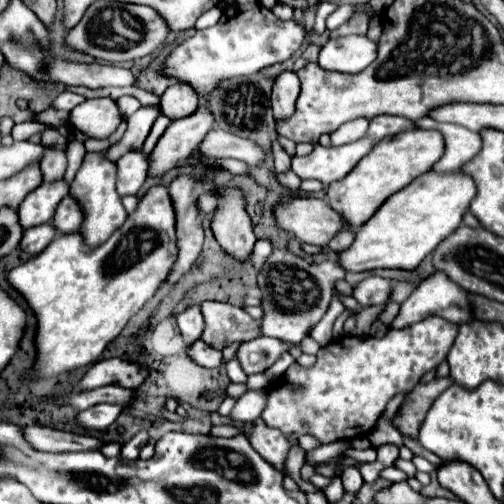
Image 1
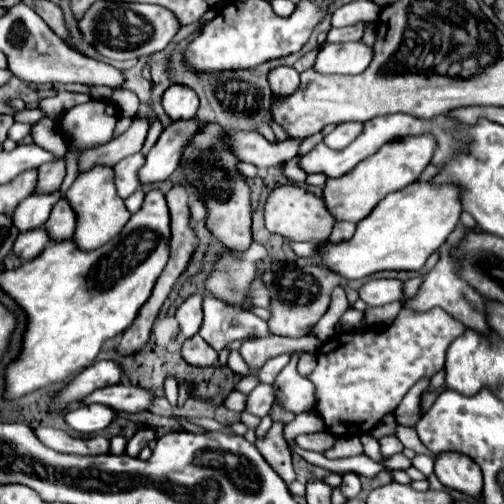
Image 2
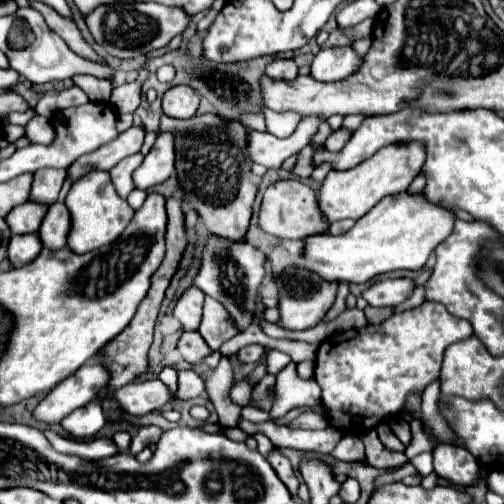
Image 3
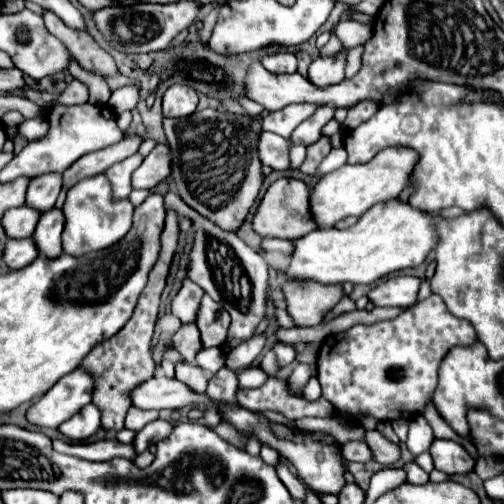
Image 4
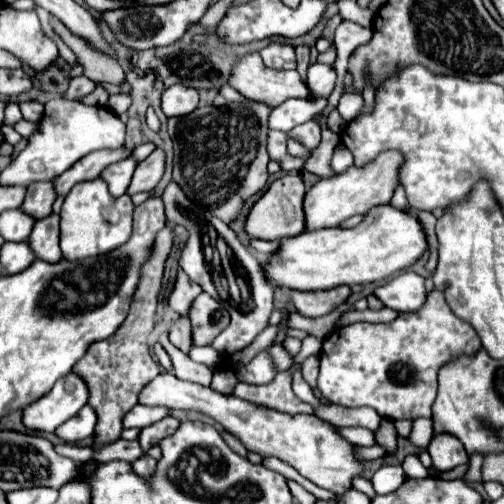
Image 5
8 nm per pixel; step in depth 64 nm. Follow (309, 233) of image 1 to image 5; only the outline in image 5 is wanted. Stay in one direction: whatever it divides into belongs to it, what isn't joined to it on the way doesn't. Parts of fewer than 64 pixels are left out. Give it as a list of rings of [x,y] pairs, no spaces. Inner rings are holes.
[[[286,174],[270,184],[266,194],[252,206],[248,220],[246,220],[246,232],[252,238],[260,240],[280,240],[286,236],[298,236],[300,232],[306,230],[306,218],[304,218],[304,182],[298,174]]]

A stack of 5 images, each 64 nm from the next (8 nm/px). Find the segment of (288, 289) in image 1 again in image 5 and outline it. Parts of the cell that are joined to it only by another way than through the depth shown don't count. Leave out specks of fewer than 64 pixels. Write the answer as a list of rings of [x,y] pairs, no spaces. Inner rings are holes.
[[[336,286],[332,290],[320,290],[320,292],[296,292],[290,290],[292,302],[296,306],[296,312],[306,318],[318,318],[346,302],[350,296],[348,286]]]

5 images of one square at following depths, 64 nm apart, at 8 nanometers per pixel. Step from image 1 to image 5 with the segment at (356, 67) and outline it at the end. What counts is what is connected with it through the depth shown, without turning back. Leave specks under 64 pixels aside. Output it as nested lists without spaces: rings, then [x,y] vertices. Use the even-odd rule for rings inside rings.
[[[314,62],[308,68],[308,88],[316,92],[316,98],[328,98],[336,86],[336,70],[330,64]]]

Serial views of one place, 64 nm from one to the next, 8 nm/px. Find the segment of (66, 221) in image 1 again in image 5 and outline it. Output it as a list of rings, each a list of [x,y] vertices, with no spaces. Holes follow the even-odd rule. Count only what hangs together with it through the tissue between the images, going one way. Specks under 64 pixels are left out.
[[[50,214],[42,220],[36,220],[34,230],[28,238],[36,258],[44,262],[52,262],[52,264],[58,262],[62,258],[58,236],[60,236],[60,216],[58,214]]]

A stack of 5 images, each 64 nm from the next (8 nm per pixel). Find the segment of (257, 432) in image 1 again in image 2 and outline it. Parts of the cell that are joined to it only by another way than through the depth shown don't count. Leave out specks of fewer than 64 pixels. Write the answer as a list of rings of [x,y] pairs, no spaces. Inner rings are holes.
[[[272,424],[268,434],[262,440],[256,440],[256,448],[264,456],[264,460],[280,474],[280,478],[288,484],[296,476],[294,476],[294,468],[292,468],[292,454],[284,440],[282,430],[284,430],[282,424]]]

